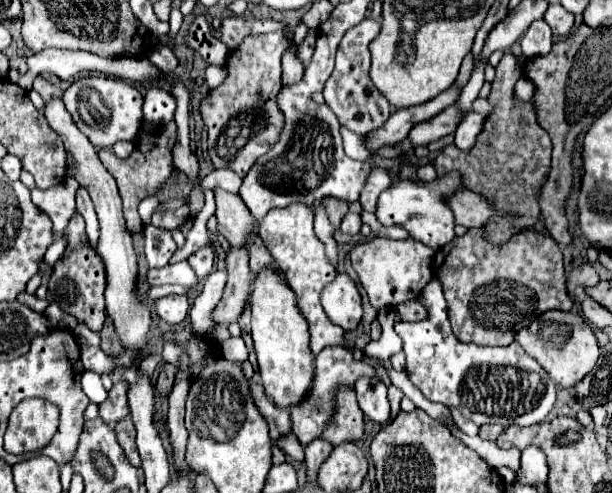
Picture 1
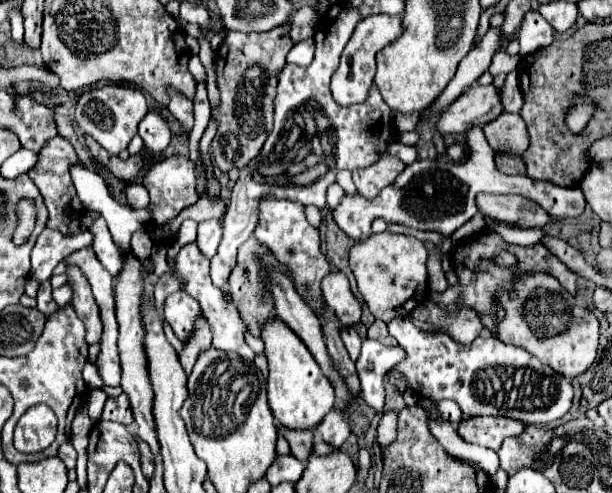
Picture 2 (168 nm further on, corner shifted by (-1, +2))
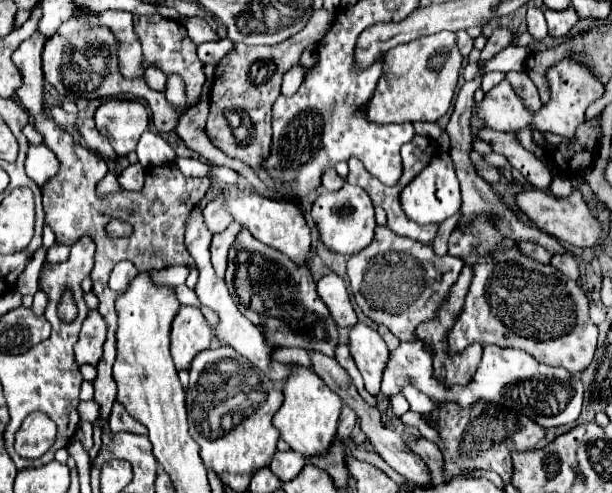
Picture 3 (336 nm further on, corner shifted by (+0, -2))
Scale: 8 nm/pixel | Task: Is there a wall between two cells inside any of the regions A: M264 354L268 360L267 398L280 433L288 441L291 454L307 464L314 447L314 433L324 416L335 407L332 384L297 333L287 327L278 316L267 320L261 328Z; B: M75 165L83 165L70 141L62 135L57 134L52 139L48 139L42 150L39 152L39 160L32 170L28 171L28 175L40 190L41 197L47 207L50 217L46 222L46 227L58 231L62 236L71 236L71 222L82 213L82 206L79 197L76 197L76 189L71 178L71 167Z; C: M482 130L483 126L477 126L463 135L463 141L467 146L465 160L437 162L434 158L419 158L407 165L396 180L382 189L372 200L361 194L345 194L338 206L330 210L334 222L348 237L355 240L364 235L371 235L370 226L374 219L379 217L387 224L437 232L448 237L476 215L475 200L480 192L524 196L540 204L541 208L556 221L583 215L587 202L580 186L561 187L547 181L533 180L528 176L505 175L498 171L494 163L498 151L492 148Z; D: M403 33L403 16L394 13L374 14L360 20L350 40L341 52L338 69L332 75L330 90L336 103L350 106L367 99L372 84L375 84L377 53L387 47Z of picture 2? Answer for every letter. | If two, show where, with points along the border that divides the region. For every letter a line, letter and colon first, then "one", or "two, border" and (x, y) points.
A: two, border (280, 427), (312, 429), (314, 431)
B: one
C: one
D: one

